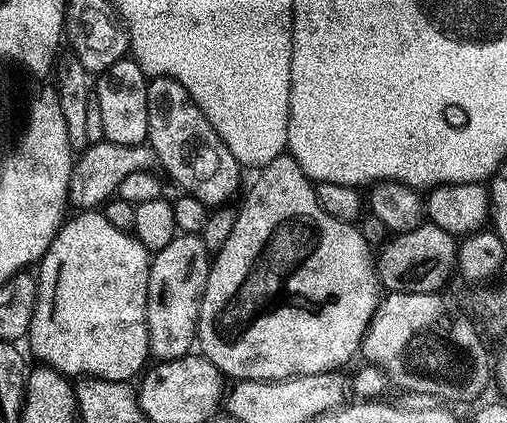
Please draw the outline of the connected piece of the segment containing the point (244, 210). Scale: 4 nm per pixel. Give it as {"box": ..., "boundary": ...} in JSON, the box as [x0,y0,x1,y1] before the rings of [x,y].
{"box":[196,155,379,381],"boundary":[[[282,155],[260,170],[261,173],[253,181],[245,202],[236,210],[237,218],[231,235],[223,243],[221,250],[215,253],[209,267],[209,278],[205,294],[201,297],[201,310],[197,320],[196,344],[201,345],[200,352],[226,378],[233,377],[237,381],[286,381],[288,377],[299,375],[315,375],[340,370],[353,356],[358,356],[361,341],[365,338],[367,327],[373,321],[373,313],[379,304],[379,282],[377,279],[377,262],[374,250],[363,239],[356,224],[335,219],[335,215],[327,215],[317,202],[317,190],[296,159],[292,155]]]}

